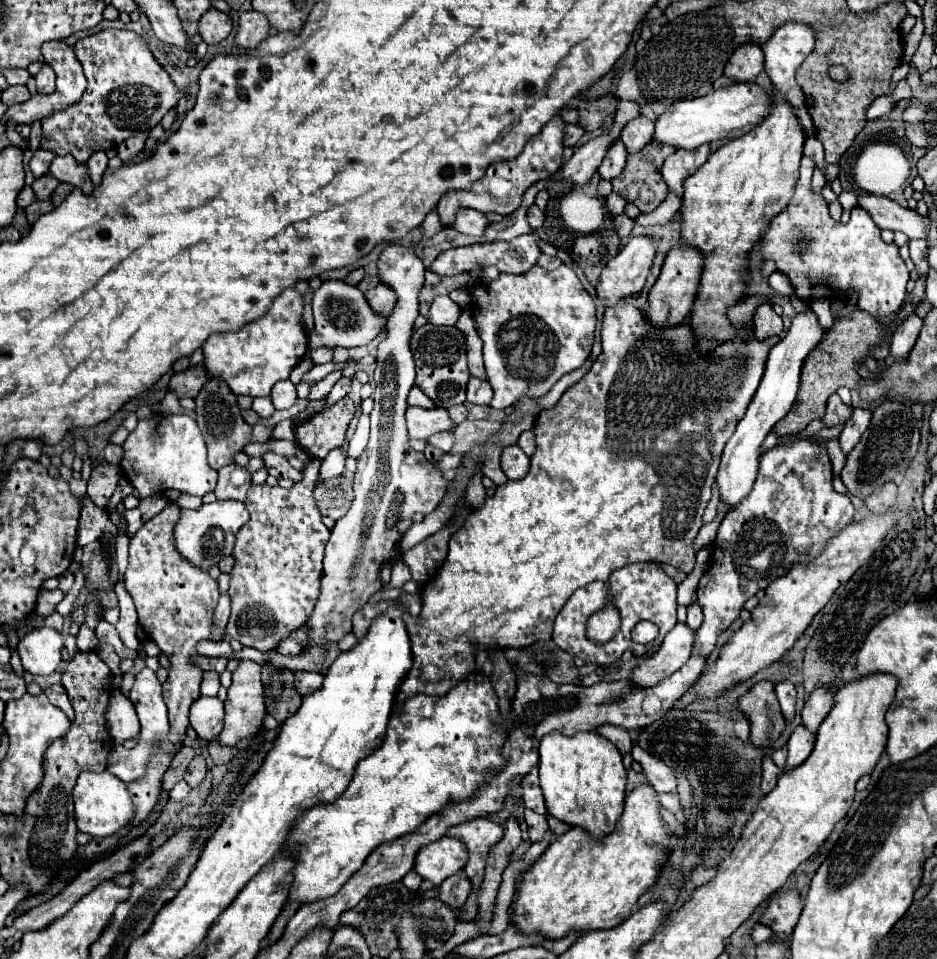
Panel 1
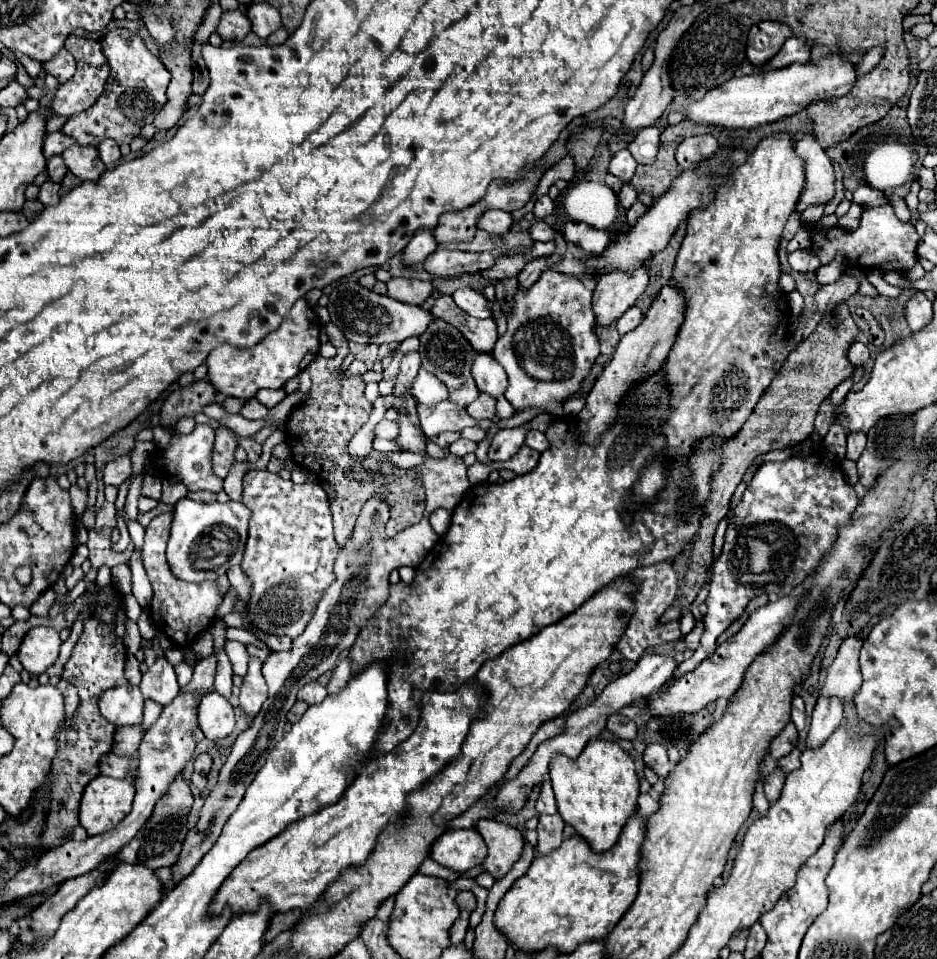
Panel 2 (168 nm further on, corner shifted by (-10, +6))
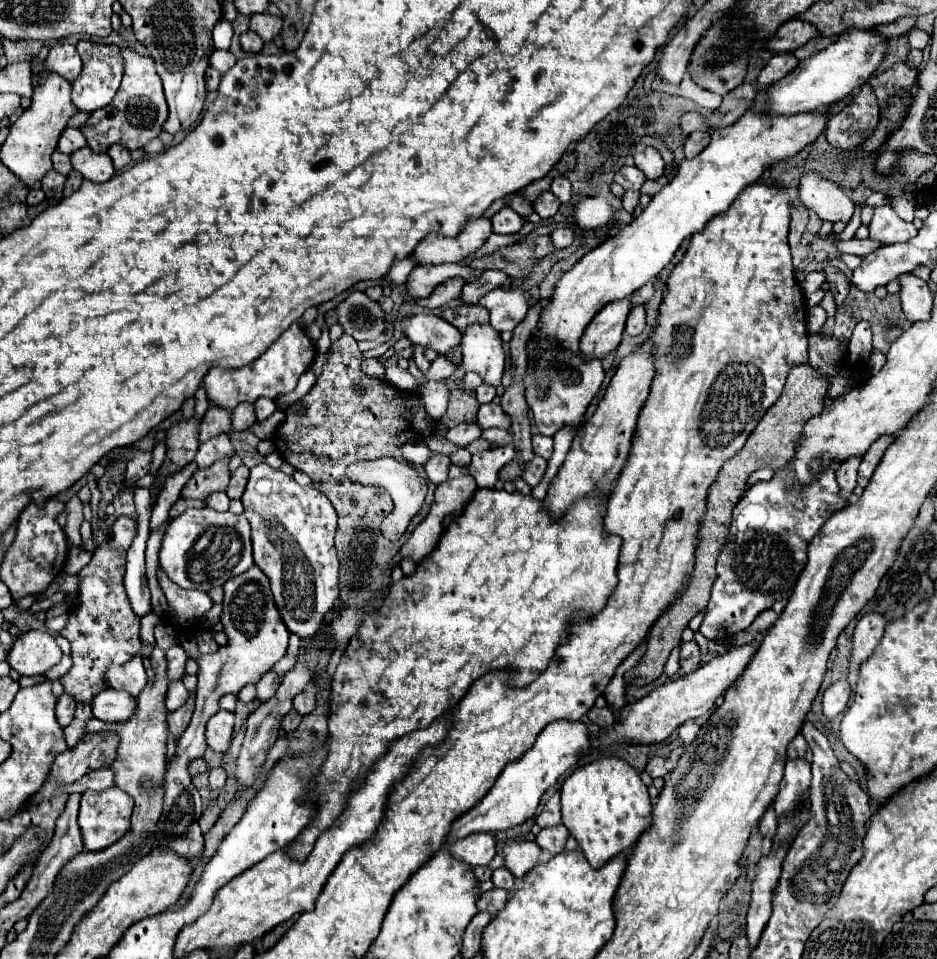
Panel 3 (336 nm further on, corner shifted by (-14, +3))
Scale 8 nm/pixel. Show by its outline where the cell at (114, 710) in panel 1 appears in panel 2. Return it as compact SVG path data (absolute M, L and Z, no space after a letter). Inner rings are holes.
M123 684L111 688L111 692L103 692L99 698L101 714L113 722L115 726L135 726L143 720L143 696L139 686Z

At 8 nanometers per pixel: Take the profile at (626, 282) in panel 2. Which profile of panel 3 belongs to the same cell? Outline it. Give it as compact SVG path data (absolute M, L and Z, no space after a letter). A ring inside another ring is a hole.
M621 299L617 303L609 303L607 307L603 307L603 311L595 315L581 337L581 355L585 361L605 359L611 351L619 347L629 309L631 301Z

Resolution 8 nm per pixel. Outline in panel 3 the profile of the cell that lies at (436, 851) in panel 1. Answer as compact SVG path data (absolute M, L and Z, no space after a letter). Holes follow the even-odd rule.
M473 833L453 843L451 853L469 865L487 865L497 853L497 843L489 833Z

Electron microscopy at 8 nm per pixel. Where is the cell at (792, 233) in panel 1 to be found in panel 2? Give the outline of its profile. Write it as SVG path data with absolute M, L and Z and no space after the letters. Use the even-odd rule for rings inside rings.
M883 204L877 208L865 208L863 216L861 216L861 224L853 232L845 230L841 226L815 228L815 232L811 232L811 236L809 236L809 246L805 250L815 254L821 260L821 264L833 262L837 258L837 252L841 252L843 262L847 266L857 264L857 268L861 268L861 270L897 272L897 274L907 276L909 270L917 264L917 256L915 256L917 242L919 242L919 236L915 232L915 226L899 222L893 212L893 206Z

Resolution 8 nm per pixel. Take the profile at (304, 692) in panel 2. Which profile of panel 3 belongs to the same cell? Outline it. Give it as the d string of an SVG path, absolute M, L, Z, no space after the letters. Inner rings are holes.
M299 693L295 699L293 699L293 709L299 711L301 715L307 715L315 709L315 695L313 693Z

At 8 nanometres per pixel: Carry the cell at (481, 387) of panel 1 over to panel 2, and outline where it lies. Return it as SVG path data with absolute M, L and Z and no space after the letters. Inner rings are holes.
M477 354L471 370L479 392L485 392L489 396L501 396L507 390L507 374L497 364L493 354Z

